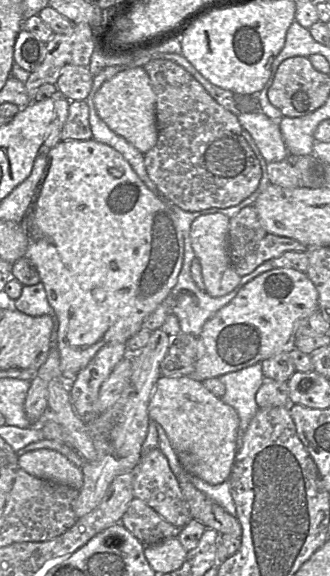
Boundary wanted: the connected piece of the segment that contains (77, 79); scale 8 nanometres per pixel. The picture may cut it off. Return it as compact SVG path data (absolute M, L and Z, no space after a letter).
M65 65L56 82L56 87L68 100L81 101L88 97L93 78L89 67Z

